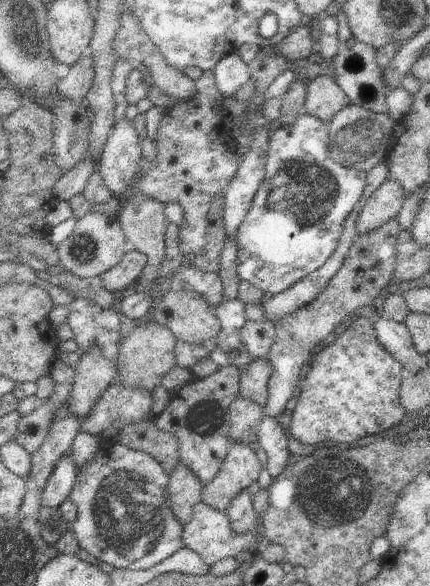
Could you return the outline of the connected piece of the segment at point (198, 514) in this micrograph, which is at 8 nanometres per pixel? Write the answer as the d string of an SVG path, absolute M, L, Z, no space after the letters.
M202 502L194 505L191 519L183 526L181 537L183 546L197 552L209 567L219 560L235 558L242 550L257 551L263 543L260 527L251 532L238 534L230 526L229 515L226 512L216 510Z

